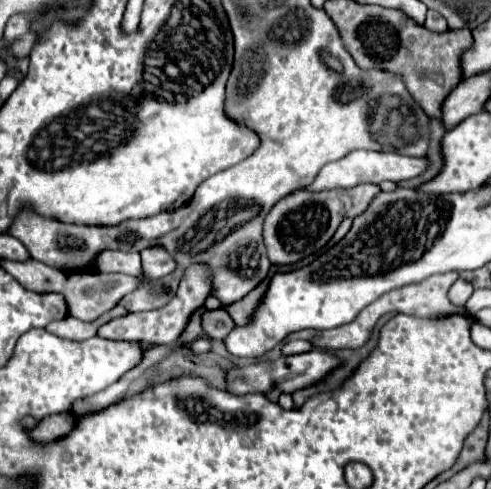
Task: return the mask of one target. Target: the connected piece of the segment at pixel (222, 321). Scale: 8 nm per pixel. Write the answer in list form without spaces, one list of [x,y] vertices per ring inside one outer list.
[[[215,309],[215,311],[205,311],[201,315],[201,327],[209,337],[223,341],[229,335],[229,331],[235,327],[235,323],[227,315],[227,311]]]

